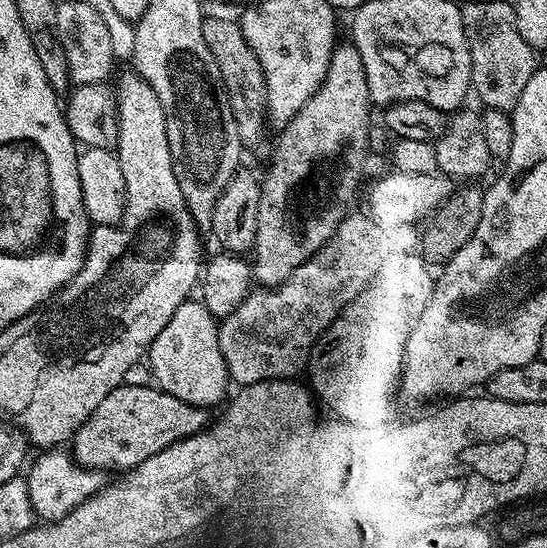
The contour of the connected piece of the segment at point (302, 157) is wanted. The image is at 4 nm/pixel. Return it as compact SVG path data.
M350 41L340 42L329 61L325 81L297 109L297 113L278 132L275 152L267 167L267 176L261 179L261 201L257 209L257 237L253 248L253 279L259 285L278 285L282 279L309 257L313 257L334 235L345 216L343 206L355 193L355 170L363 163L367 151L367 138L371 135L369 85L365 79L365 64L361 53Z

